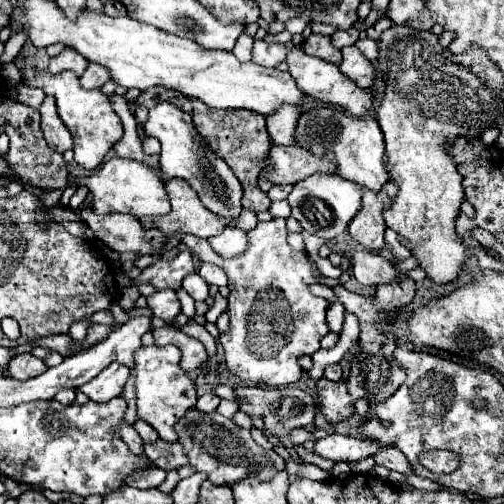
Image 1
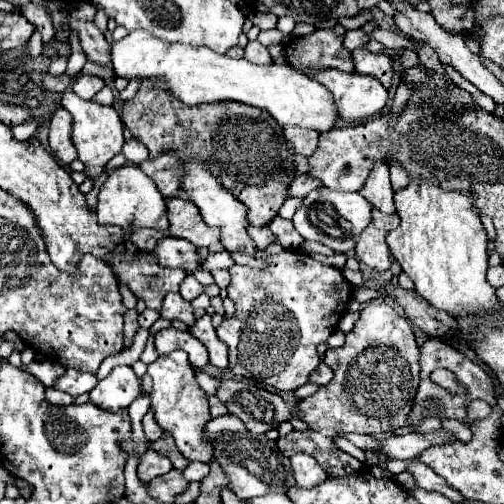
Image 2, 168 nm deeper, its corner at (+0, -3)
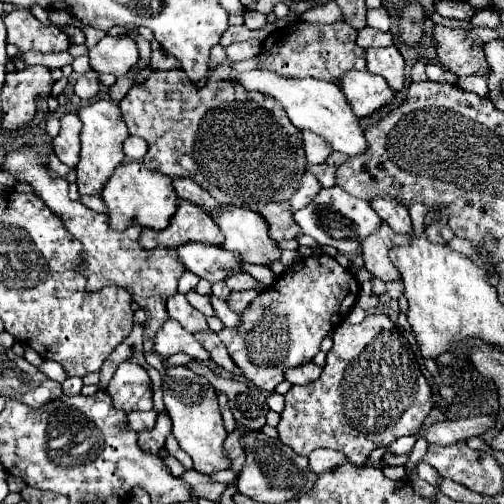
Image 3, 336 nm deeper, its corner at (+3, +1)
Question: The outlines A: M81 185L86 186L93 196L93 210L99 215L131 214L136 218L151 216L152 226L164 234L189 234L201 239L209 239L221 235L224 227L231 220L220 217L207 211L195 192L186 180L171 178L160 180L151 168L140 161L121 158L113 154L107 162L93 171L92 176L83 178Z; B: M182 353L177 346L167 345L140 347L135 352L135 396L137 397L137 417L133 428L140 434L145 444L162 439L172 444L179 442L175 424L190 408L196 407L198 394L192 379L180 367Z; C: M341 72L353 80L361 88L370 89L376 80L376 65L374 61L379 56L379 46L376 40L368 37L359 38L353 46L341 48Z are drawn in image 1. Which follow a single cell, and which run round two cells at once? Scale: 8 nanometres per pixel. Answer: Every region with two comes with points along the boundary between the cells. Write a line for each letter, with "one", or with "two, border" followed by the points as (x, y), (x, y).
A: two, border (165, 180), (163, 186), (168, 197), (170, 209), (163, 215), (153, 217)
B: two, border (138, 419), (143, 419), (158, 434), (159, 438)
C: two, border (354, 45), (364, 54), (373, 62)

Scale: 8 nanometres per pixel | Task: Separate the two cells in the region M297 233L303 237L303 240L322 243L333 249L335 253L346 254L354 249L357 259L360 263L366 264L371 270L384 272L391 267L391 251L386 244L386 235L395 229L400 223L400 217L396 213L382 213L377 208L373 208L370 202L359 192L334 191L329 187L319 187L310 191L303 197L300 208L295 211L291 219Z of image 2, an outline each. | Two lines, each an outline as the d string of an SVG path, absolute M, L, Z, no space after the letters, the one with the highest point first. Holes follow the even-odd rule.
M319 187L303 197L300 208L291 219L303 240L322 243L335 253L346 254L355 249L360 233L369 226L373 206L359 192L334 191Z
M372 208L369 226L360 233L354 251L360 263L366 264L371 270L384 272L391 267L391 251L386 244L386 235L400 223L396 213L382 213Z

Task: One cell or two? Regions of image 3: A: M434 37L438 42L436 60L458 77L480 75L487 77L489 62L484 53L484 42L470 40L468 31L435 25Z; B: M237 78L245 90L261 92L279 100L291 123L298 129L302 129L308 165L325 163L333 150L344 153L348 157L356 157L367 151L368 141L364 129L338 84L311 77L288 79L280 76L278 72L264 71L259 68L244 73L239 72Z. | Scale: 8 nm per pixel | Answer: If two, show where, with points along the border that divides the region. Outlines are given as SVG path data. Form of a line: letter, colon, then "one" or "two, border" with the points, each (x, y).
A: one
B: two, border (302, 130), (308, 129), (316, 132), (334, 149)

